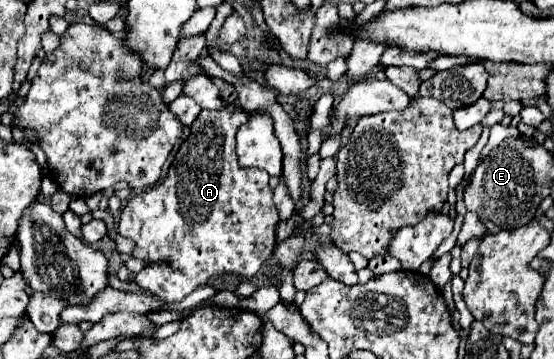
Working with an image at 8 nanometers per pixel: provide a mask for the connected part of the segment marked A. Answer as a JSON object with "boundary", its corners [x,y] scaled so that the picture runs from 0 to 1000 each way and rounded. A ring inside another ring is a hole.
{"boundary":[[[431,298],[424,309],[363,309],[345,348],[345,376],[323,409],[301,493],[265,532],[236,543],[218,588],[215,649],[244,677],[236,710],[262,733],[244,766],[244,783],[298,844],[323,844],[356,799],[410,760],[453,777],[493,710],[504,599],[493,565],[493,532],[486,526],[486,487],[482,476],[431,465],[424,432],[424,376],[446,331],[449,320]]]}

